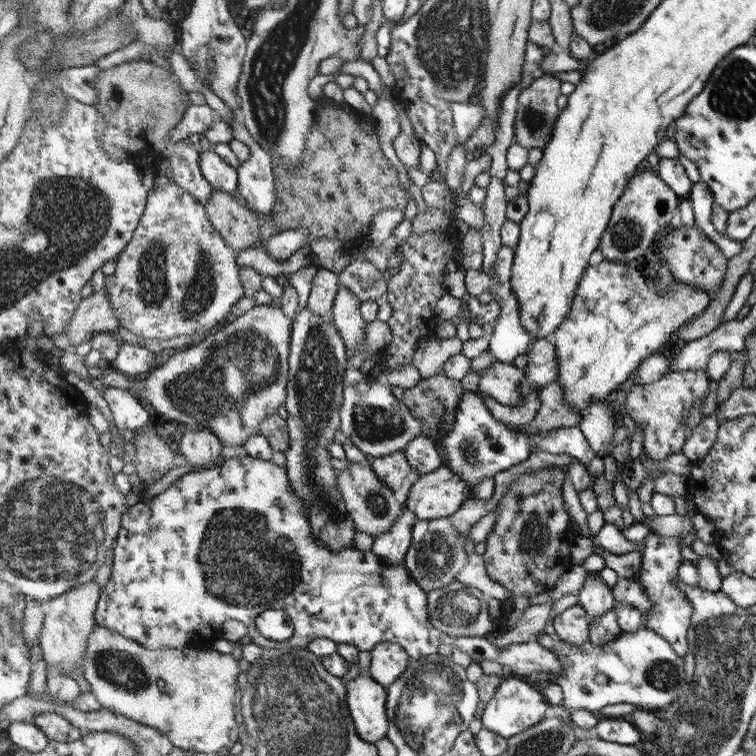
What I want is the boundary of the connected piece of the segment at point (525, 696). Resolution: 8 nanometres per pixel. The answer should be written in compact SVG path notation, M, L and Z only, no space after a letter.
M513 674L506 681L501 682L494 697L486 703L481 721L484 728L499 734L502 738L510 738L540 723L544 719L546 708L548 704L544 702L544 696L538 690L534 690L528 682L514 678Z

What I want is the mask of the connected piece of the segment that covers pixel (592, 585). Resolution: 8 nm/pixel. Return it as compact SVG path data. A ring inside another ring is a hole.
M600 572L586 574L585 584L578 595L578 603L582 605L590 620L614 610L615 599L611 588L604 582Z

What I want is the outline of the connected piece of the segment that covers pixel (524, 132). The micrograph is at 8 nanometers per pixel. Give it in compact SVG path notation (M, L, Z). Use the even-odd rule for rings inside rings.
M545 74L536 78L530 86L519 96L519 105L515 116L515 143L522 145L526 150L532 148L543 149L552 139L556 126L557 116L561 110L556 105L556 98L561 94L562 81L554 75Z

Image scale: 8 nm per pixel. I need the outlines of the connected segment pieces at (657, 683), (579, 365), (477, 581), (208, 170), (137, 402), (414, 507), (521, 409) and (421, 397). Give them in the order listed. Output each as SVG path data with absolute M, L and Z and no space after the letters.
M642 625L642 628L638 629L638 631L634 631L632 633L624 633L622 631L622 632L620 632L620 636L616 637L616 639L614 639L614 641L608 643L608 645L604 645L604 647L598 647L598 645L592 645L592 643L590 643L590 640L586 641L586 643L584 643L584 645L582 645L582 647L574 647L573 645L568 645L568 643L564 643L564 641L562 641L562 639L560 639L560 637L558 637L556 635L553 636L553 640L556 640L556 644L560 644L560 646L562 648L560 648L560 650L553 650L554 646L552 646L552 649L550 649L550 650L552 651L552 654L556 654L556 656L558 656L558 660L560 660L560 664L562 664L562 670L564 670L564 673L562 673L562 675L556 675L555 677L553 677L553 681L555 684L560 685L560 687L562 687L562 691L564 692L564 700L563 700L562 704L564 704L564 709L566 709L566 713L568 713L568 714L571 714L576 710L587 710L587 711L590 711L591 713L593 713L595 711L600 712L600 710L602 708L604 708L605 706L610 706L610 705L620 704L620 703L628 703L628 704L636 705L636 707L638 707L639 710L643 710L643 711L657 712L658 710L666 709L666 707L668 707L668 705L674 703L674 701L678 700L678 697L680 697L680 692L685 684L685 679L686 679L685 662L682 657L677 656L677 654L674 653L672 645L670 645L669 642L666 641L665 638L661 636L661 634L654 632L654 630L652 630L652 629L645 628Z
M603 259L598 265L590 266L578 284L570 315L554 332L556 336L554 346L559 360L559 375L556 381L561 384L571 407L582 416L593 400L606 398L612 390L616 390L616 387L626 383L641 366L642 360L659 349L663 350L662 346L669 340L670 334L686 325L690 318L702 314L714 299L715 295L706 293L704 289L697 290L694 286L678 280L663 280L662 283L654 281L652 290L652 280L644 278L638 270L634 270L634 264L628 268Z
M476 552L468 554L468 562L456 579L466 586L478 588L486 602L491 598L504 602L511 595L510 590L489 578L484 557Z
M214 148L202 150L202 171L216 191L231 193L239 189L237 170L224 162Z
M106 387L104 398L107 399L120 429L130 429L133 432L142 430L152 420L152 414L148 409L149 404L136 396L134 392L122 388Z
M442 465L434 472L419 475L408 492L405 506L418 520L431 521L454 514L470 498L467 482Z
M531 387L531 391L526 395L522 404L517 406L504 406L500 404L495 398L487 394L486 404L490 404L490 413L492 417L504 424L511 426L531 425L533 418L536 416L537 410L541 405L539 399L539 389Z
M440 372L420 380L414 387L406 389L401 400L414 416L421 418L421 436L429 438L438 444L442 439L446 438L446 434L454 426L455 410L463 392L464 389L460 381L446 378L443 372Z

